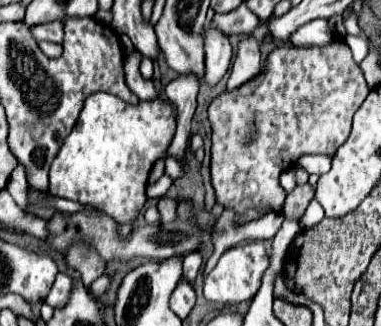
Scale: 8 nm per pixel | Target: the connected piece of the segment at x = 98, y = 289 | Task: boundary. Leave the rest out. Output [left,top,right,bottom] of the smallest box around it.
[90,274,111,298]

